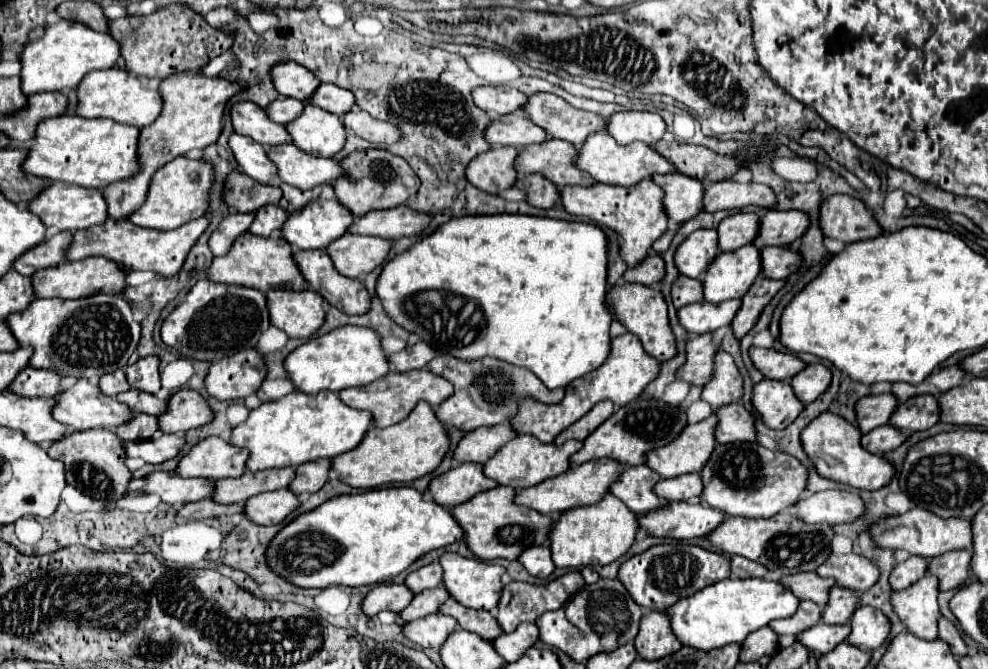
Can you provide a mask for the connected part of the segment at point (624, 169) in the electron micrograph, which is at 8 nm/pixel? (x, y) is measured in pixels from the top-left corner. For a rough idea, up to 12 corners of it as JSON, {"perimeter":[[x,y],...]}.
{"perimeter":[[597,132],[579,150],[577,166],[597,182],[635,186],[675,172],[641,142],[621,146]]}

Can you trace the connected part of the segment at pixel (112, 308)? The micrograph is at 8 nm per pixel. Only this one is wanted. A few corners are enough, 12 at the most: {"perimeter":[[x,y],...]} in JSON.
{"perimeter":[[123,296],[35,300],[7,324],[33,368],[127,368],[141,324]]}

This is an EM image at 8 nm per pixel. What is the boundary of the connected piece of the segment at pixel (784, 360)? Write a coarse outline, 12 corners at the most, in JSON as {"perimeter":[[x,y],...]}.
{"perimeter":[[751,348],[753,364],[771,380],[789,380],[807,364],[793,354]]}

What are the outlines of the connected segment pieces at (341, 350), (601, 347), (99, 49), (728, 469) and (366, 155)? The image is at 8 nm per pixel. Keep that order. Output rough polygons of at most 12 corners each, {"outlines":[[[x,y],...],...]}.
{"outlines":[[[335,328],[287,356],[297,390],[337,394],[391,372],[373,328]],[[461,216],[393,258],[385,312],[549,390],[611,352],[595,224]],[[49,24],[21,52],[27,96],[77,88],[113,68],[119,42],[85,24]],[[719,444],[701,500],[769,518],[799,502],[809,472],[761,444]],[[387,150],[353,152],[333,188],[355,218],[401,206],[417,174]]]}

